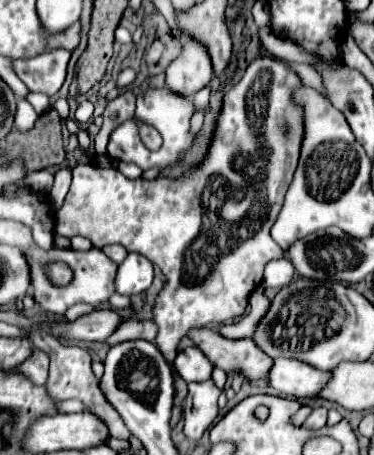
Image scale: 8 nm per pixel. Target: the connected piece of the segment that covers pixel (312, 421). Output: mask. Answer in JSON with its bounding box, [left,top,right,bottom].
[303,407,327,429]

